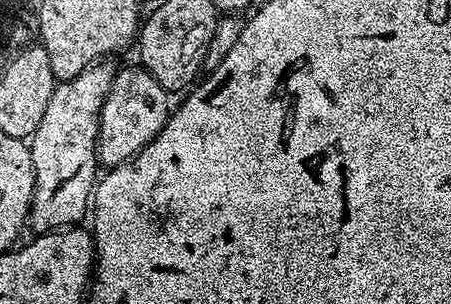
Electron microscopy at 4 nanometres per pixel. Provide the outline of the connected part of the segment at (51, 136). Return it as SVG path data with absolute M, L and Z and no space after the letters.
M100 60L69 80L56 81L53 96L49 96L49 104L45 107L45 116L41 116L37 132L31 134L29 145L35 191L29 226L35 229L36 235L82 223L86 214L88 217L97 185L95 149L99 135L99 113L105 104L105 96L109 96L117 69L116 63L111 62L114 61Z

